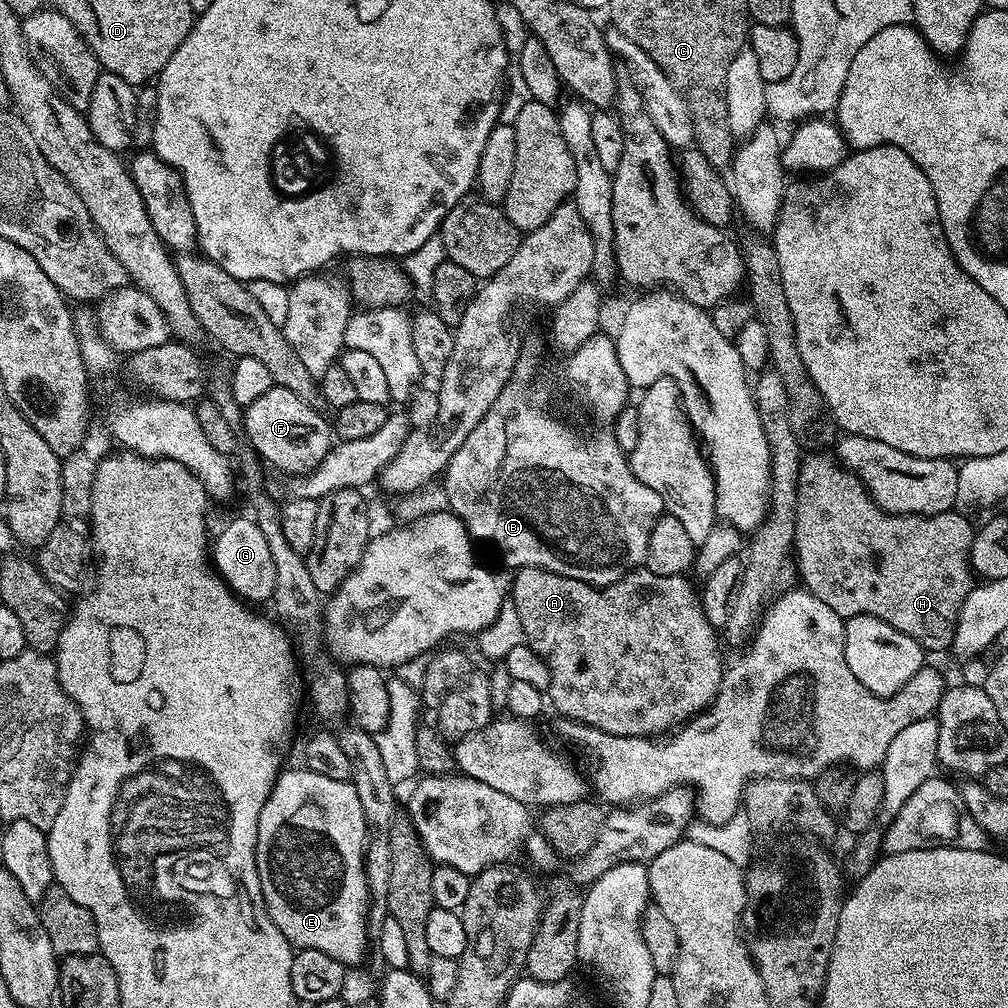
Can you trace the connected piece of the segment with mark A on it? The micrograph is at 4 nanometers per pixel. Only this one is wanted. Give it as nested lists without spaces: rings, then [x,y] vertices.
[[[641,566],[627,572],[624,577],[613,584],[605,584],[603,587],[587,584],[578,578],[566,578],[562,574],[554,574],[545,568],[518,568],[510,580],[510,604],[513,604],[514,614],[522,622],[524,631],[523,643],[528,644],[546,662],[550,670],[550,686],[546,696],[552,704],[561,712],[564,720],[574,720],[578,724],[588,724],[610,734],[619,736],[651,736],[659,737],[661,734],[671,733],[680,727],[685,720],[691,719],[697,712],[702,712],[711,704],[720,688],[722,679],[722,667],[720,668],[720,656],[717,652],[717,629],[706,622],[704,607],[700,604],[697,589],[692,589],[687,575],[659,576],[651,572],[648,567]]]

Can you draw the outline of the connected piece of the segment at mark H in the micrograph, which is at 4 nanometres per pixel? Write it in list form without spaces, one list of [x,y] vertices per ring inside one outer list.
[[[812,450],[801,459],[798,470],[798,482],[796,483],[796,538],[794,541],[794,558],[796,554],[796,564],[800,567],[800,576],[804,579],[803,587],[814,598],[822,598],[834,614],[847,622],[855,616],[873,616],[914,638],[920,647],[929,653],[940,652],[951,649],[954,630],[958,622],[958,614],[962,610],[962,602],[966,602],[968,593],[974,587],[974,573],[970,567],[970,550],[972,549],[972,537],[974,535],[974,524],[971,524],[959,510],[951,512],[939,512],[933,516],[899,516],[893,512],[884,512],[872,500],[872,495],[868,493],[868,487],[863,480],[858,479],[853,472],[847,471],[843,464],[835,455],[824,450]]]

